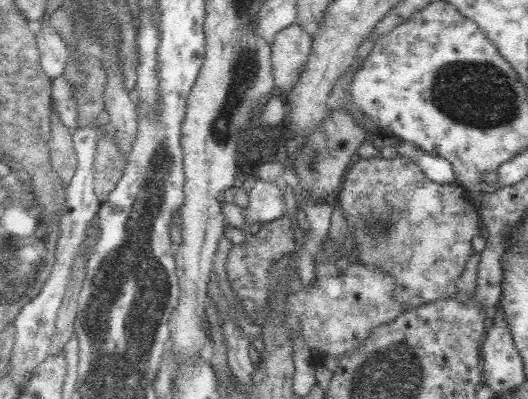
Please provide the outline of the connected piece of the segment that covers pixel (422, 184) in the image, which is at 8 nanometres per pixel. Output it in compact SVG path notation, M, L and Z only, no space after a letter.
M397 154L396 158L385 159L380 155L355 158L339 192L339 200L350 232L348 239L351 235L355 248L358 247L356 260L363 265L383 268L385 273L395 277L393 295L401 307L411 309L437 299L449 299L455 294L455 282L461 278L467 259L474 253L471 240L479 234L479 215L470 191L461 184L443 185L431 181L408 157Z

